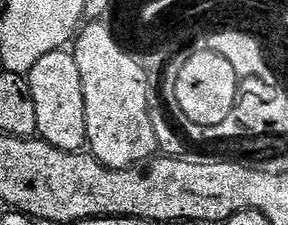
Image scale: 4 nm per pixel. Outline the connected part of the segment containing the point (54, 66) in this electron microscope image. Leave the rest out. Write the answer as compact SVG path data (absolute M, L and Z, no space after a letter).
M68 49L46 53L26 78L38 116L36 135L59 151L84 151L88 147L86 101L82 97L82 73L78 73L75 54Z

